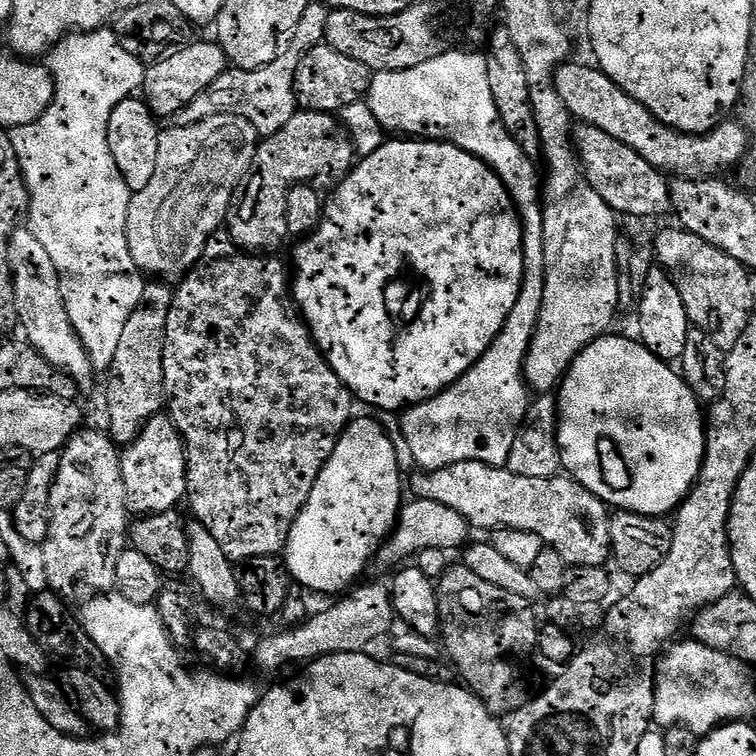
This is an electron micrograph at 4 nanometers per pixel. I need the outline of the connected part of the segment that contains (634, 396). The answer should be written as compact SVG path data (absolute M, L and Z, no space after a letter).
M605 334L599 336L590 346L581 349L572 360L567 371L558 384L558 423L556 426L556 445L560 448L560 462L563 471L571 479L575 480L580 487L586 489L589 497L601 500L604 504L609 504L612 510L630 512L638 516L651 516L659 518L667 514L675 513L680 507L681 500L688 495L688 491L696 483L697 469L688 468L688 444L684 441L684 428L676 421L676 408L697 407L698 401L684 383L684 377L675 367L669 366L665 361L660 360L650 350L646 350L639 339L627 340L624 336L612 336Z

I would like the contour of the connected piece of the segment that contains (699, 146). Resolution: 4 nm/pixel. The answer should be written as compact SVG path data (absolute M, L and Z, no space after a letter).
M565 62L556 70L554 87L558 98L572 115L573 121L589 124L610 138L618 138L630 146L650 166L669 177L685 180L706 180L719 177L720 172L735 169L748 149L748 132L739 122L720 122L709 127L701 136L691 136L691 131L677 130L654 118L644 106L621 90L599 67Z

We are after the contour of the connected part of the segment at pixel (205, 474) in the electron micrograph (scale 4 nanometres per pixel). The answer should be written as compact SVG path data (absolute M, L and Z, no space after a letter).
M236 254L240 256L220 256L217 260L205 259L196 265L187 276L179 281L172 293L170 314L166 318L164 331L164 394L166 397L166 415L173 427L179 432L187 452L188 484L186 504L192 507L196 515L195 523L205 528L222 546L222 554L235 562L255 556L276 556L288 542L292 523L298 518L314 482L324 463L330 458L338 438L353 419L352 404L354 397L340 379L332 373L319 348L316 347L307 327L295 315L284 309L280 301L280 292L272 284L284 280L284 268L276 258L265 258L260 254Z

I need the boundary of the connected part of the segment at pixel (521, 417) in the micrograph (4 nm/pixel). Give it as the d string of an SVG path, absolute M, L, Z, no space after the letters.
M536 244L536 247L527 249L520 296L516 299L515 308L508 316L503 330L496 336L495 342L480 356L478 362L470 368L466 375L460 377L451 388L444 389L443 392L431 396L420 404L411 405L399 417L399 419L401 418L400 432L404 435L404 444L408 447L413 462L417 464L415 466L417 469L439 472L441 468L449 468L458 462L482 462L493 466L502 466L507 463L510 446L514 444L514 438L520 425L525 421L530 407L530 396L525 385L522 368L537 324L537 314L540 313L543 289L543 247Z

